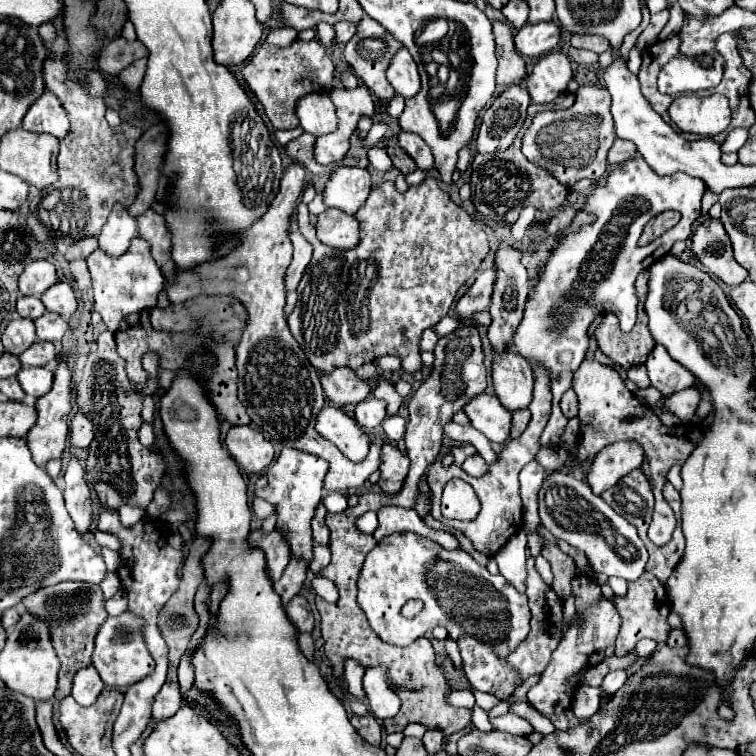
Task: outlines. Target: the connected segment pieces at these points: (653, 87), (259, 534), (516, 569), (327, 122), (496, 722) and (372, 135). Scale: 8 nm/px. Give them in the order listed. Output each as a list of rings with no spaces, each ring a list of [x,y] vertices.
[[[675,33],[667,39],[661,39],[657,43],[653,43],[651,47],[647,47],[643,51],[643,65],[639,71],[639,81],[641,81],[641,93],[643,97],[651,103],[651,107],[663,117],[668,123],[672,123],[669,115],[667,115],[667,107],[673,102],[670,95],[661,95],[657,91],[657,75],[661,71],[661,67],[679,53],[679,43],[681,43],[681,35]]]
[[[255,529],[255,531],[251,531],[249,541],[253,541],[253,547],[259,547],[265,551],[267,571],[269,571],[271,579],[277,581],[277,577],[281,577],[283,569],[287,567],[287,563],[291,559],[291,549],[289,549],[285,535],[277,529],[273,529],[271,533],[263,533],[261,529]]]
[[[525,531],[515,533],[507,545],[495,555],[495,561],[499,565],[499,573],[511,581],[517,589],[523,589],[525,585],[525,555],[527,555],[527,535]]]
[[[311,93],[309,97],[303,97],[297,103],[297,117],[301,127],[315,137],[333,133],[339,125],[335,105],[327,93]]]
[[[505,713],[501,717],[493,717],[489,719],[493,729],[499,729],[499,731],[507,731],[507,733],[513,733],[513,735],[529,735],[533,733],[533,727],[529,721],[513,715],[513,713]]]
[[[383,121],[375,122],[368,132],[368,136],[364,141],[367,147],[374,147],[381,138],[388,134],[388,126]]]

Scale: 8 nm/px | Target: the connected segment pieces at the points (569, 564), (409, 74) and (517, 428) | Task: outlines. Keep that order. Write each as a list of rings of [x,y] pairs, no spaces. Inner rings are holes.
[[[545,541],[541,555],[551,563],[555,583],[553,591],[559,595],[559,599],[567,599],[571,595],[571,579],[575,577],[575,563],[569,555],[565,555],[555,543]]]
[[[403,47],[391,61],[387,69],[387,79],[393,85],[397,95],[403,95],[405,99],[415,97],[421,89],[421,77],[417,71],[417,63],[409,55],[409,51]]]
[[[519,409],[519,411],[515,411],[515,413],[513,413],[513,423],[511,423],[511,439],[517,439],[517,437],[525,431],[525,427],[527,427],[529,419],[531,419],[529,409]]]

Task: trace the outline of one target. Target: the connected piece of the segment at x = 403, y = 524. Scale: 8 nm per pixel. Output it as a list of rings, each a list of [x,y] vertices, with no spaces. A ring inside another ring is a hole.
[[[387,505],[387,507],[381,507],[377,511],[377,519],[379,519],[379,527],[377,531],[373,533],[373,537],[377,541],[381,541],[383,537],[395,533],[395,531],[413,531],[413,533],[419,533],[427,539],[433,539],[441,545],[445,545],[447,549],[455,549],[459,547],[457,545],[457,539],[445,531],[433,531],[429,529],[421,519],[419,515],[415,513],[415,509],[405,509],[405,507],[397,507],[397,505]]]

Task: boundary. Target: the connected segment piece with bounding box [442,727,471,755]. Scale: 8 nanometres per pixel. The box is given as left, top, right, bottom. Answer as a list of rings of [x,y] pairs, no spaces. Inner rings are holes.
[[[467,727],[467,729],[463,729],[459,733],[454,733],[450,735],[444,744],[442,745],[442,749],[446,751],[448,754],[456,755],[457,754],[457,742],[458,740],[465,735],[465,733],[469,733],[471,731],[471,727]]]

